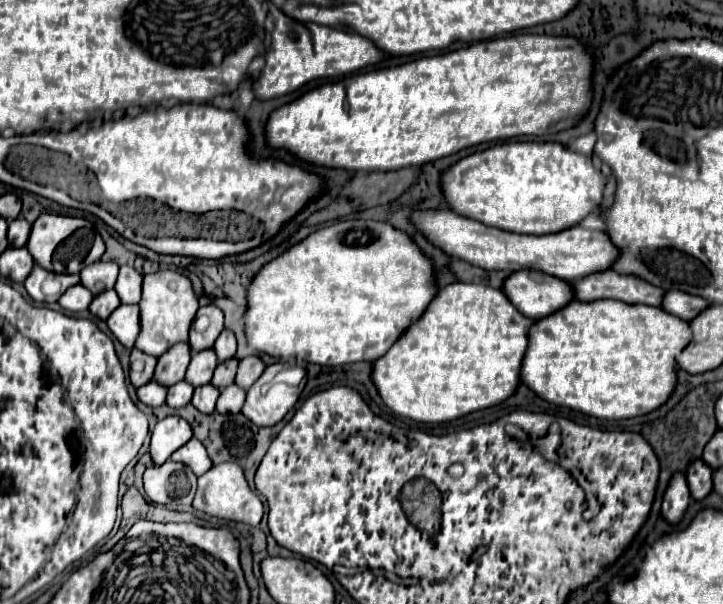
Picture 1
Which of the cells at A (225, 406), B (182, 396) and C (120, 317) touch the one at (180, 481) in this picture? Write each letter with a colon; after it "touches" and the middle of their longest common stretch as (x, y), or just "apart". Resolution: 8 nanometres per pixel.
A: apart
B: apart
C: apart

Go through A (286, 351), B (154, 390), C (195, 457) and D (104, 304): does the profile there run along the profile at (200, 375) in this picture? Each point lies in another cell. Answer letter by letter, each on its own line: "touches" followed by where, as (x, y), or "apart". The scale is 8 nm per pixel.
A: apart
B: apart
C: apart
D: apart

